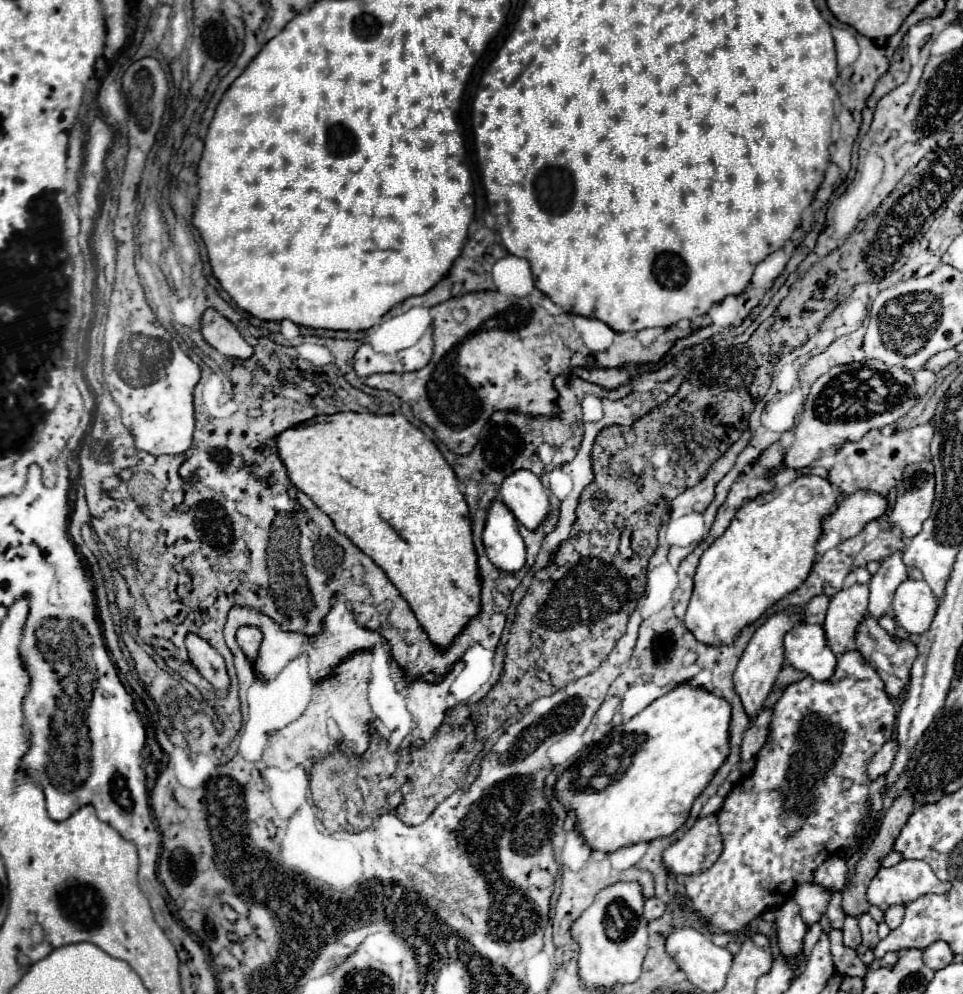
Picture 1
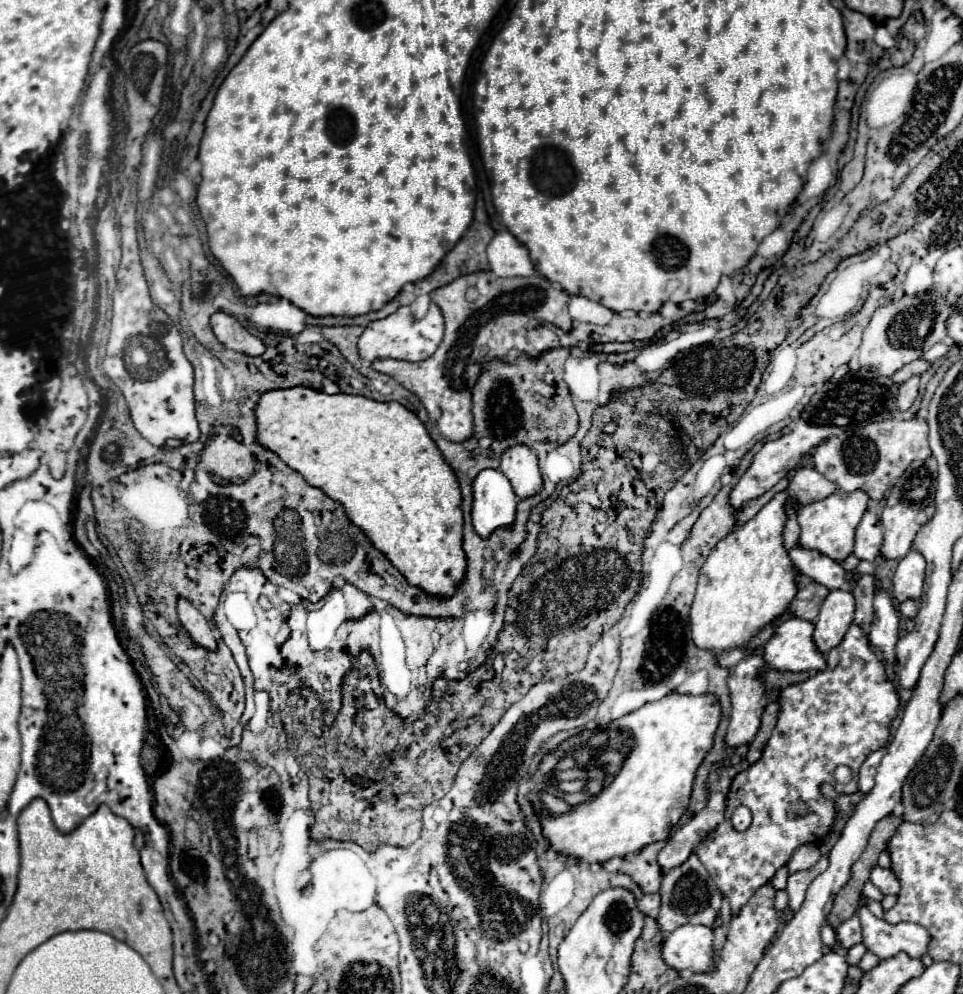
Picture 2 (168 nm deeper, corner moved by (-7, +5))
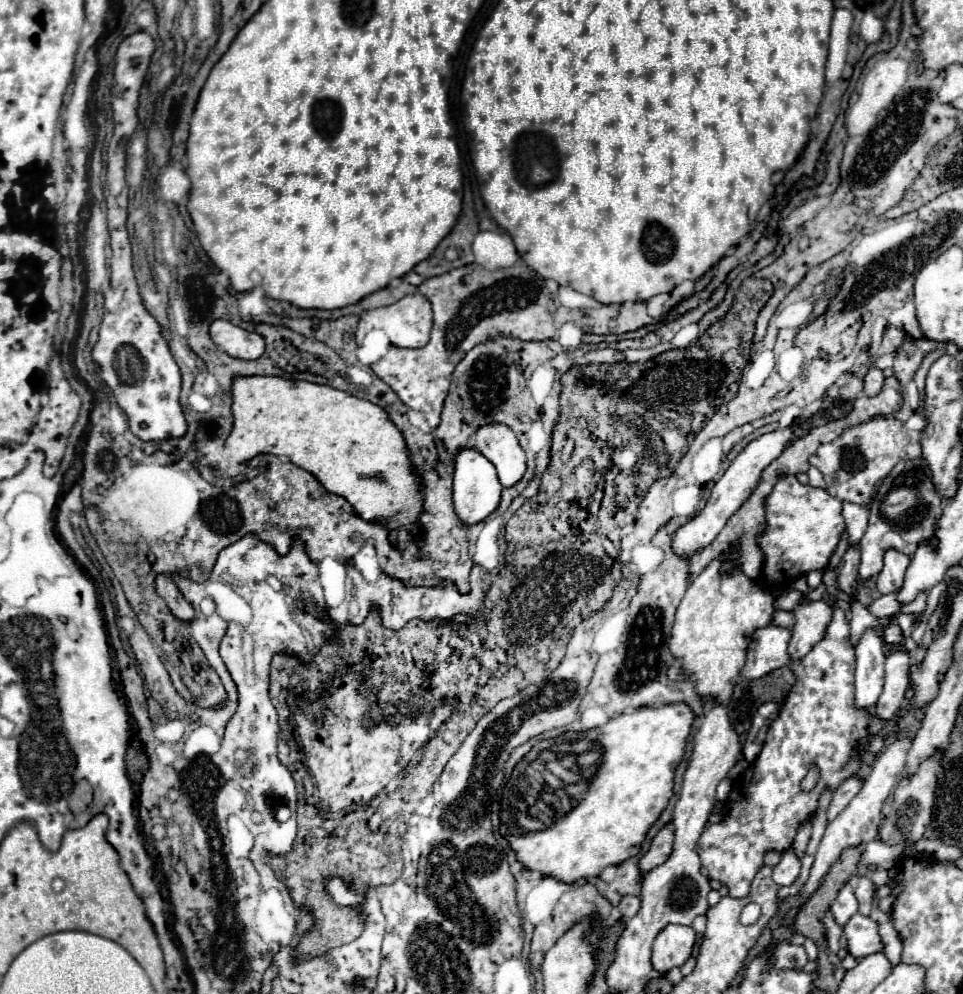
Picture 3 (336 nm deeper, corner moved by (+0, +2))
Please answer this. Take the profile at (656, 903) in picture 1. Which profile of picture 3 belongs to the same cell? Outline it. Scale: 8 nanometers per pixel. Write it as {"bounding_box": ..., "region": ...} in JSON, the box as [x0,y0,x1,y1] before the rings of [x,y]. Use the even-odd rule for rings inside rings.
{"bounding_box":[618,895,640,921],"region":[[[626,895],[626,897],[622,897],[622,901],[620,901],[620,905],[618,905],[618,909],[622,911],[624,921],[632,919],[632,917],[638,913],[638,907],[640,907],[640,899],[634,897],[634,895]]]}

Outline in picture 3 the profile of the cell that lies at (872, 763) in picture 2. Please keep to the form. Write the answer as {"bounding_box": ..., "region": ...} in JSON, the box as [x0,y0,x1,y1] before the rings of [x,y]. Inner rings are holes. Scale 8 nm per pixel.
{"bounding_box":[828,777,862,821],"region":[[[848,777],[836,791],[834,791],[834,797],[832,797],[832,803],[830,803],[830,809],[828,809],[828,821],[832,821],[836,815],[840,815],[846,805],[850,803],[850,799],[860,791],[862,787],[862,779],[860,777]]]}

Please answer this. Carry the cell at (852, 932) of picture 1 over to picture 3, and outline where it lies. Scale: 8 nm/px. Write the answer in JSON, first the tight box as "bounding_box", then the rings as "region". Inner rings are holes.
{"bounding_box":[830,883,858,927],"region":[[[846,883],[842,887],[842,891],[838,893],[838,897],[834,899],[832,907],[830,907],[832,915],[834,915],[834,921],[840,925],[840,927],[846,927],[846,923],[850,921],[850,915],[854,915],[858,911],[858,901],[854,897],[854,891],[852,891],[852,883]]]}

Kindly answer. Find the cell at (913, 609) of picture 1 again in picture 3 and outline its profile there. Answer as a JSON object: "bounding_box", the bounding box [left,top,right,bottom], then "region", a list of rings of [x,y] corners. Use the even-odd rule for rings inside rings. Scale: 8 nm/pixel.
{"bounding_box":[876,549,910,595],"region":[[[888,549],[884,555],[884,569],[876,579],[876,589],[882,595],[896,593],[902,587],[902,579],[906,575],[906,567],[910,565],[910,555],[904,555],[896,549]]]}

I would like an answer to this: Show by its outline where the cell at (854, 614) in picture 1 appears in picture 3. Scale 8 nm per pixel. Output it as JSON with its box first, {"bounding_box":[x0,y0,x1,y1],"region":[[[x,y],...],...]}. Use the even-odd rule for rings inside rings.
{"bounding_box":[788,601,832,661],"region":[[[814,601],[808,605],[796,605],[794,615],[796,623],[788,643],[792,661],[802,659],[814,647],[814,643],[822,641],[822,635],[826,635],[826,623],[830,623],[832,607],[826,601]]]}

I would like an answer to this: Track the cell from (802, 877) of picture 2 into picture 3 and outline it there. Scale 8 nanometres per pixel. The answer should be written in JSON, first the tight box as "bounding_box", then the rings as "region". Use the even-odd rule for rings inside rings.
{"bounding_box":[774,849,800,885],"region":[[[788,849],[782,853],[780,863],[774,867],[774,881],[778,885],[792,885],[800,875],[800,859]]]}

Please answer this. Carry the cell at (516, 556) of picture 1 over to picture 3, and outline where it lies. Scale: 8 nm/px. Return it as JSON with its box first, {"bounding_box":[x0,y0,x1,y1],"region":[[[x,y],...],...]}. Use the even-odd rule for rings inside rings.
{"bounding_box":[454,449,502,525],"region":[[[464,449],[456,455],[454,465],[454,509],[464,525],[474,525],[484,521],[490,513],[494,513],[500,505],[502,485],[498,483],[498,475],[494,465],[476,449]]]}

